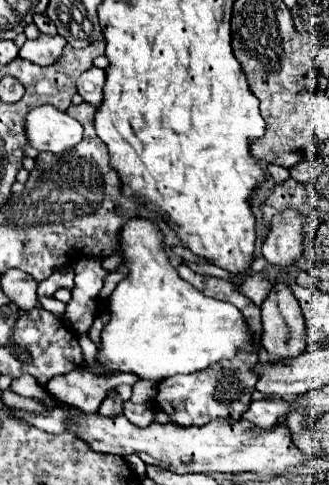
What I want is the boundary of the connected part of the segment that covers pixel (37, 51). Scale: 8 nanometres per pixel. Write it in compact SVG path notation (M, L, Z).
M41 35L39 39L25 41L25 45L19 49L19 57L25 61L31 61L35 65L47 67L61 57L61 51L65 47L65 39L59 35Z

